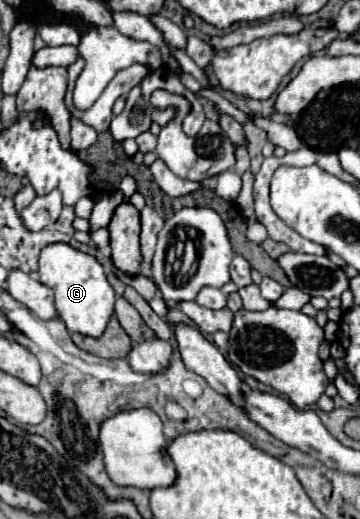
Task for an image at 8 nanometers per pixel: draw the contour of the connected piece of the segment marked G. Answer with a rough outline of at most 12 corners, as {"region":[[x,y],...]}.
{"region":[[47,245],[39,281],[71,333],[103,335],[115,291],[95,257]]}

